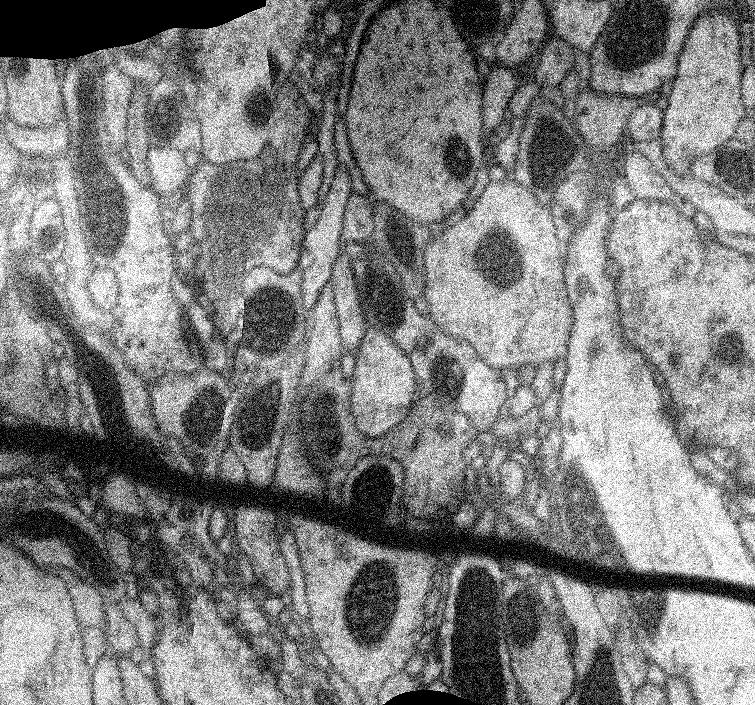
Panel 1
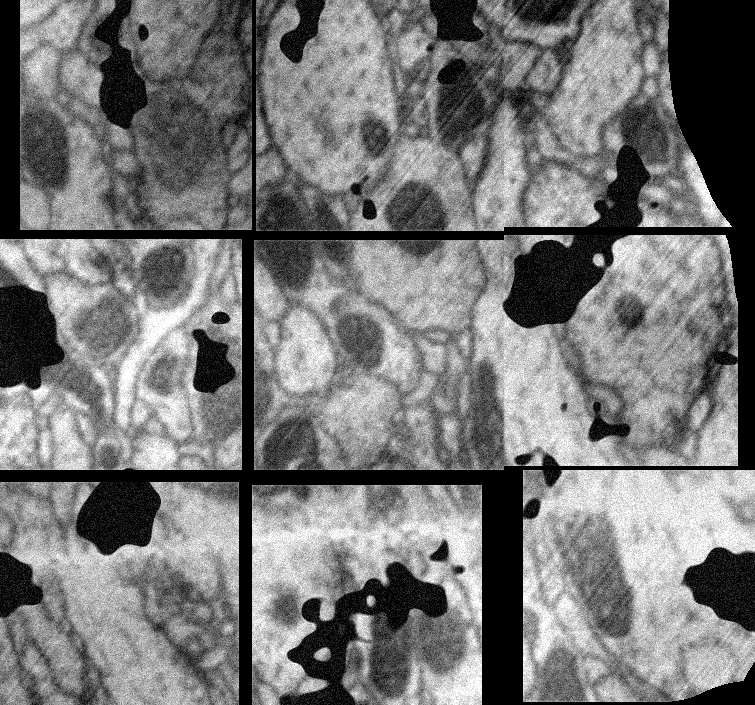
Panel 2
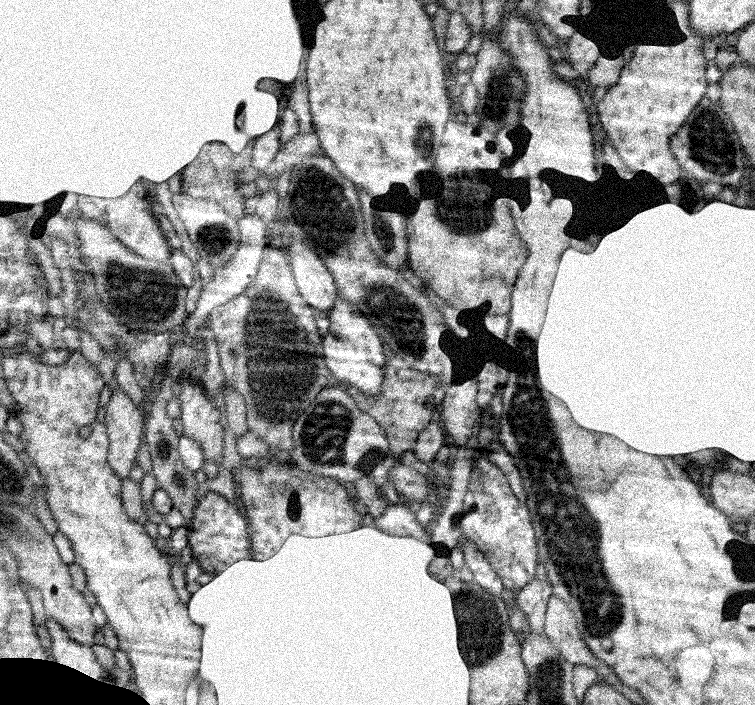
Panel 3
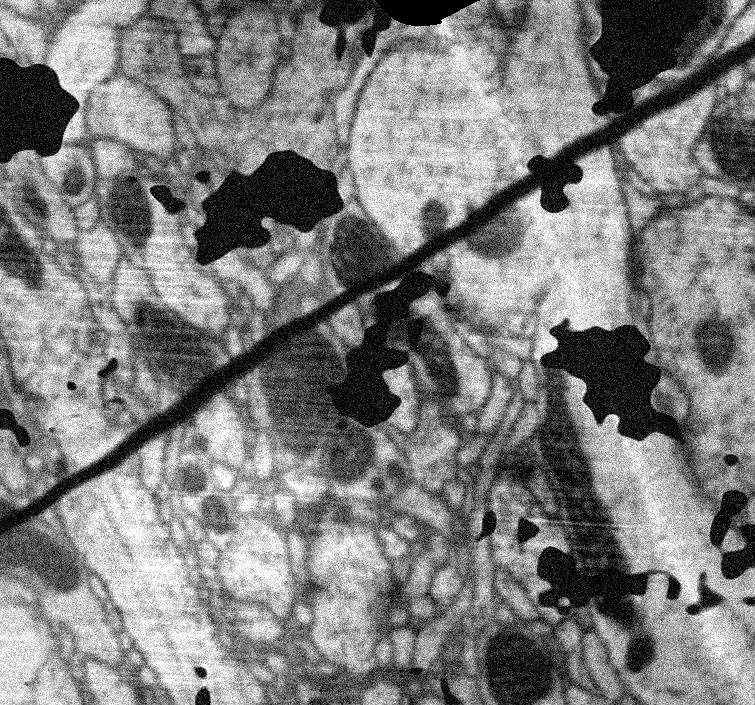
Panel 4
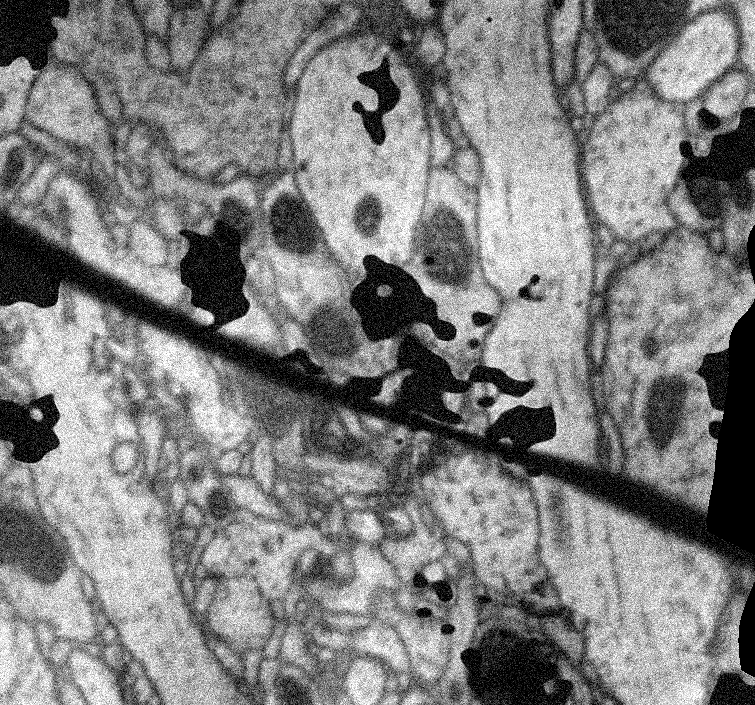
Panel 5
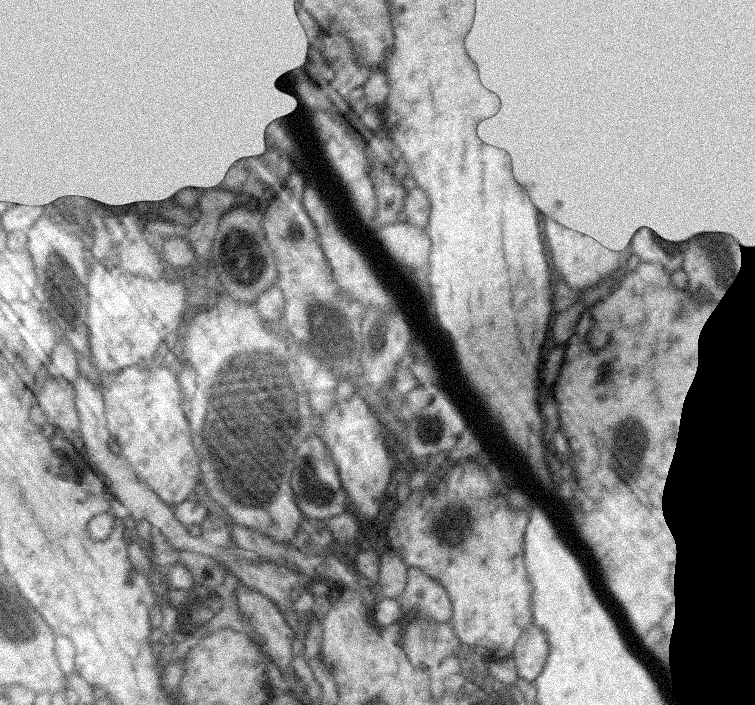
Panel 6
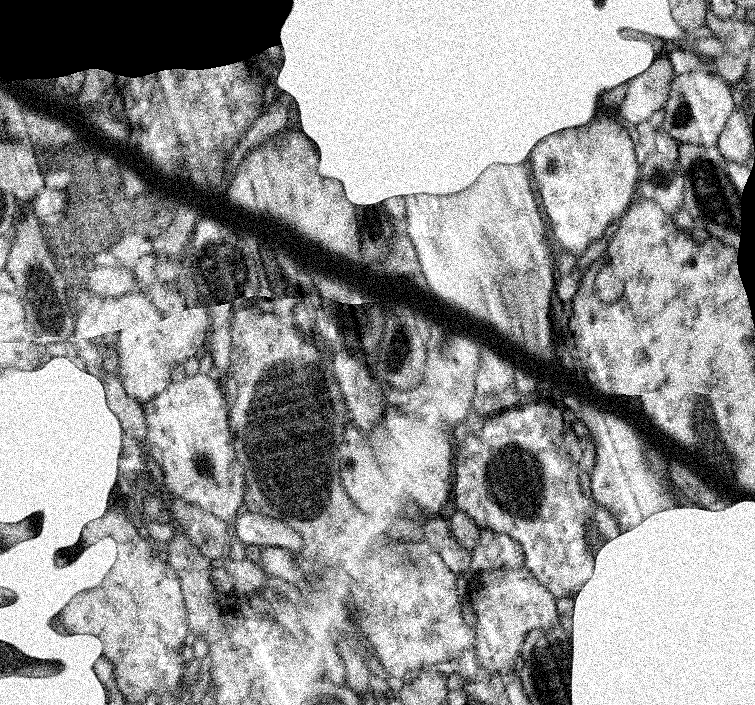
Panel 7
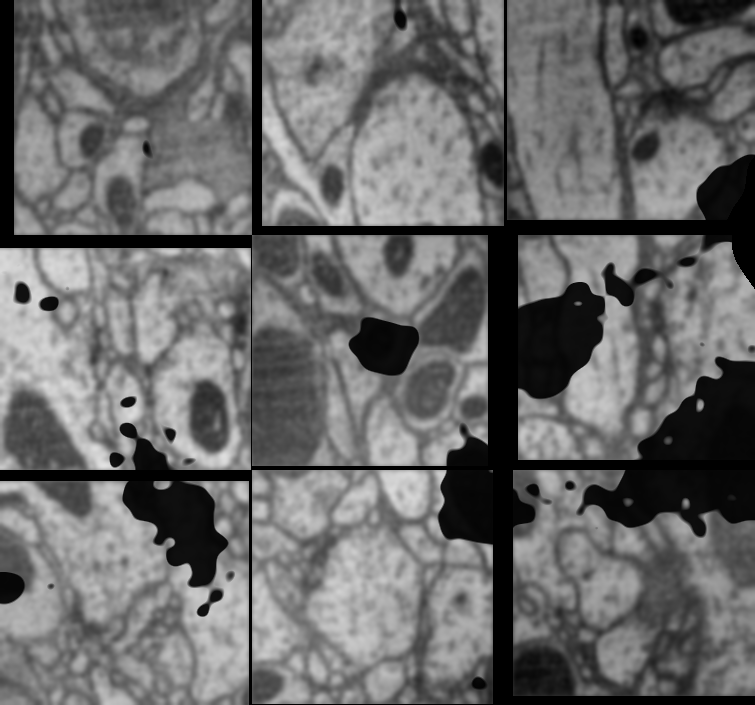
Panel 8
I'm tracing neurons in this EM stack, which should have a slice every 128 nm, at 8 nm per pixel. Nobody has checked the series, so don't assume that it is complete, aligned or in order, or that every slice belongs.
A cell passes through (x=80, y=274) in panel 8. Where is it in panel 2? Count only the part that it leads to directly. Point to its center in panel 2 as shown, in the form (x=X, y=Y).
(x=32, y=203)

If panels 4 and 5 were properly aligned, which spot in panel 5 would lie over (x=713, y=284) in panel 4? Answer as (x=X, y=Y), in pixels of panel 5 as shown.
(x=672, y=332)

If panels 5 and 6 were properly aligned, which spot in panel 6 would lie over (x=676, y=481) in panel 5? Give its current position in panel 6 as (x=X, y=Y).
(x=650, y=494)

